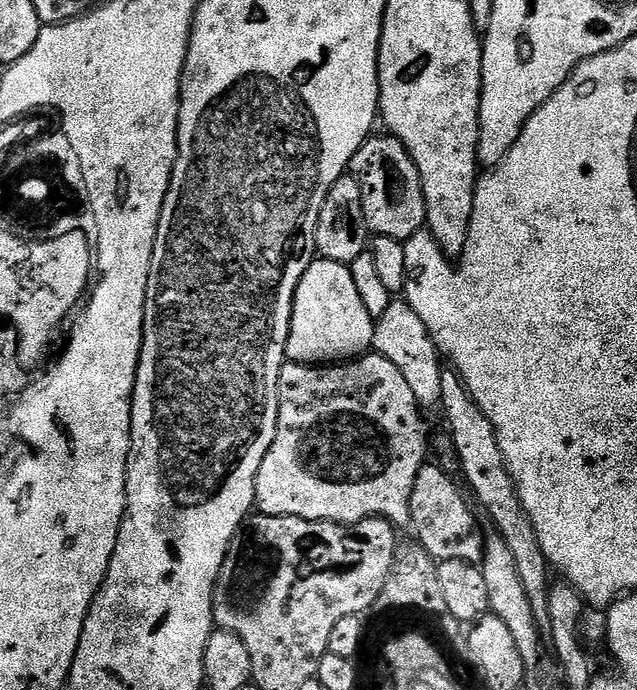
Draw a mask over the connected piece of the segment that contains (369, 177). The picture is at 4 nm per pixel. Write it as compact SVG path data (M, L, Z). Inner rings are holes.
M369 136L358 154L354 154L350 174L362 189L362 214L372 236L406 241L425 227L426 202L418 166L414 166L406 146L402 146L397 136Z

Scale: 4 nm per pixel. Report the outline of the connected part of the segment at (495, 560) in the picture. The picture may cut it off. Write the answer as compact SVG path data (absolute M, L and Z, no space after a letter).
M495 534L484 537L484 556L479 562L482 579L486 582L486 594L490 598L488 607L491 615L502 618L510 630L510 635L518 645L518 654L522 654L525 669L532 670L540 664L540 636L542 629L536 624L534 610L530 610L530 600L526 598L526 590L522 587L512 551L506 547L506 542Z

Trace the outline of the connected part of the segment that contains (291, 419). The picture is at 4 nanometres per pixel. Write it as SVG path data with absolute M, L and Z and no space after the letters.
M365 354L335 366L313 366L310 364L293 364L285 362L280 371L280 405L278 406L278 430L274 434L274 442L270 450L266 450L266 458L262 458L262 466L258 466L256 479L255 507L266 516L297 516L307 520L329 520L335 524L357 524L363 520L383 518L394 526L411 525L410 494L414 491L414 478L418 478L418 470L426 463L424 456L428 452L428 436L424 433L424 420L420 417L422 405L414 398L414 390L394 362L375 354Z

